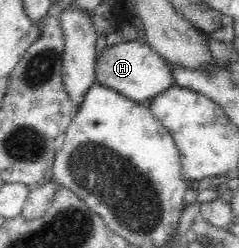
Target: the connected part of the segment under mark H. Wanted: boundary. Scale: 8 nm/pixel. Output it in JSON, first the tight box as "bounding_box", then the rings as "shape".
{"bounding_box":[94,39,174,106],"shape":[[[145,39],[125,40],[103,47],[96,56],[94,68],[96,83],[110,87],[110,89],[125,95],[129,100],[137,101],[145,106],[149,105],[153,97],[157,97],[157,93],[174,85],[169,62],[151,49]]]}

